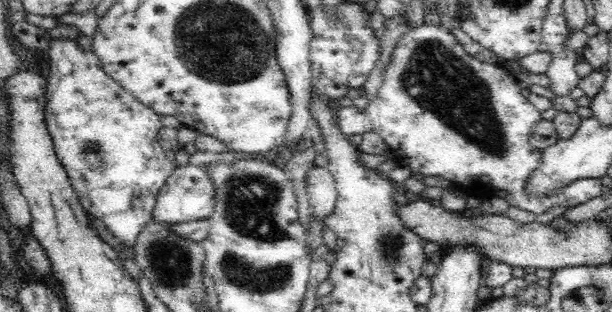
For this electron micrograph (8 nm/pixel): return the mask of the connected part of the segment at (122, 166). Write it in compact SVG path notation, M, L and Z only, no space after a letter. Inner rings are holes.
M51 38L48 60L45 120L58 160L66 169L84 210L102 219L123 246L135 246L142 227L151 219L158 192L177 167L157 141L158 130L163 126L160 116L110 78L98 56L84 51L75 40Z

